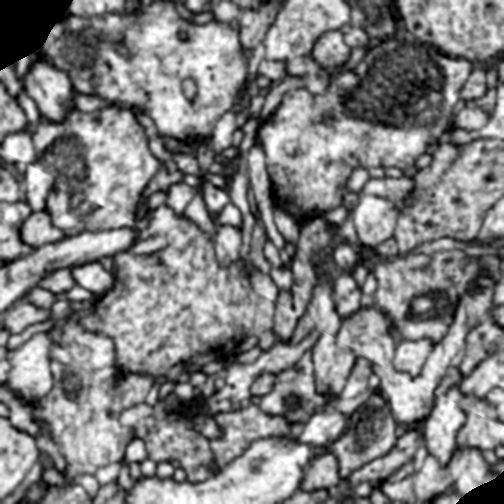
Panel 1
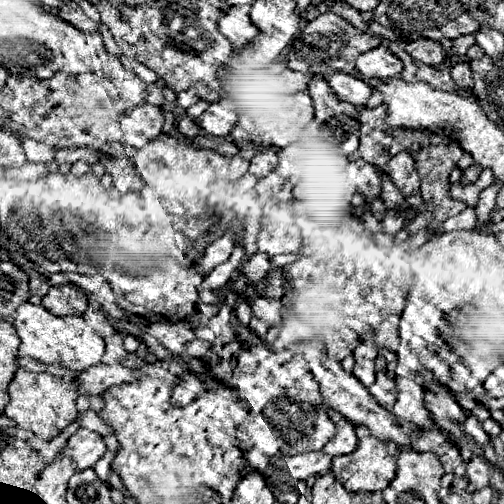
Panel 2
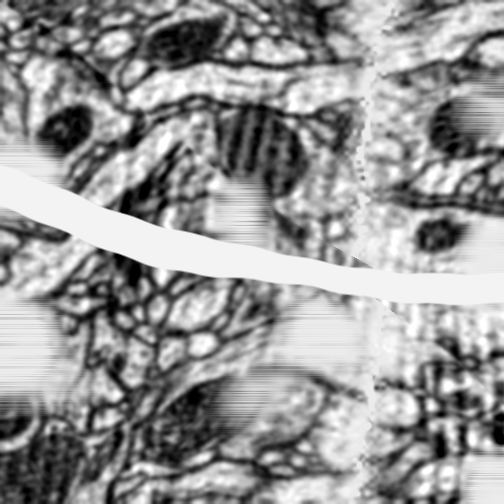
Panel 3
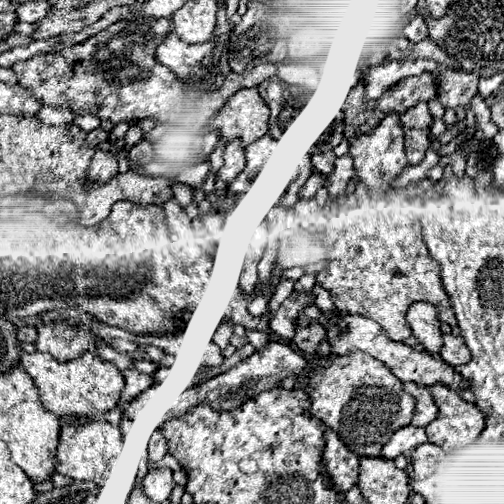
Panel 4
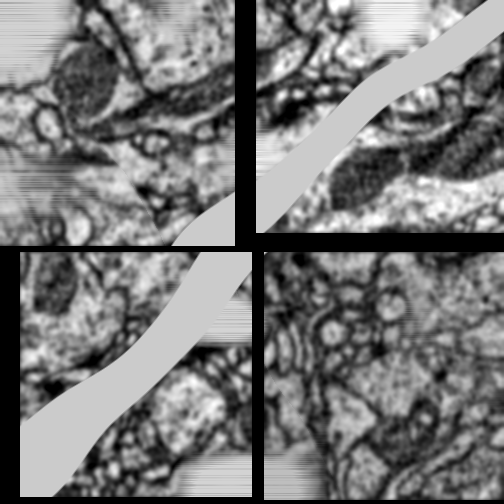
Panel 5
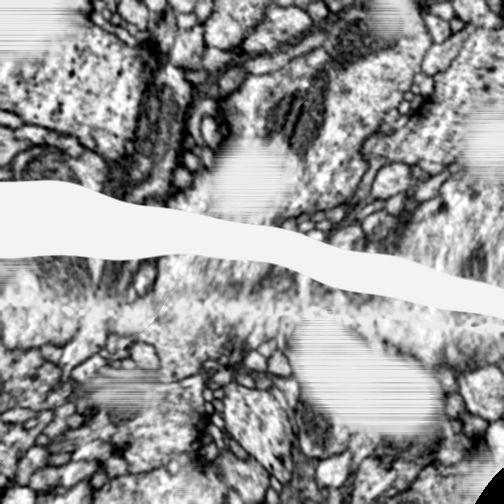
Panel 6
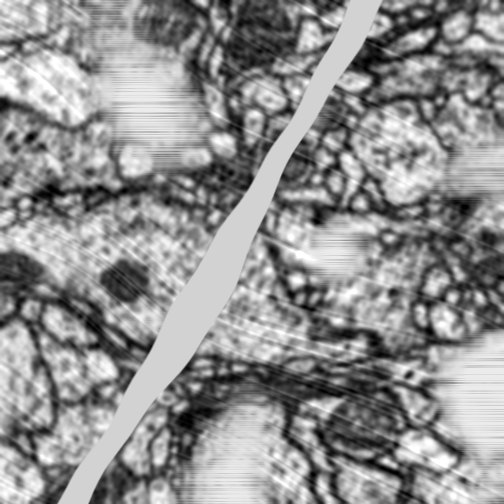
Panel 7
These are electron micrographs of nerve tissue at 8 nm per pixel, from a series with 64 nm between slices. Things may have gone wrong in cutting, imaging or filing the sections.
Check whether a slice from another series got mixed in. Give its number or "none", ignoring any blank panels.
3

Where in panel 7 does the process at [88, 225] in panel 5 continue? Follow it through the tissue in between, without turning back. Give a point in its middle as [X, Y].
[438, 280]

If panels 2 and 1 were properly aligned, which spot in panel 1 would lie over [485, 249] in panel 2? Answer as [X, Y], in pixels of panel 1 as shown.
[106, 456]

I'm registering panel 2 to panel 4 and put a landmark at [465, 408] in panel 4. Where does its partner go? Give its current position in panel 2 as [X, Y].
[380, 450]

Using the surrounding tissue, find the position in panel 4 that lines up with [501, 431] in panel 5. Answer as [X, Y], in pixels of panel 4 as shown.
[41, 16]

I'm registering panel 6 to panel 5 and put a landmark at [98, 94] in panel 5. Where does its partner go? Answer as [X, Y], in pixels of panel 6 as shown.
[80, 266]

